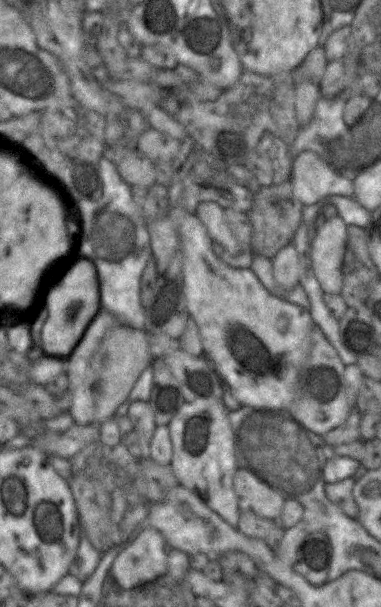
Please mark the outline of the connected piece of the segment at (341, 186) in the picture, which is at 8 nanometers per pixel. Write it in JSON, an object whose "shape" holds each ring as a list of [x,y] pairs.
{"shape":[[[313,151],[301,152],[293,158],[291,181],[294,194],[304,207],[332,195],[354,196],[353,181],[336,174]]]}

